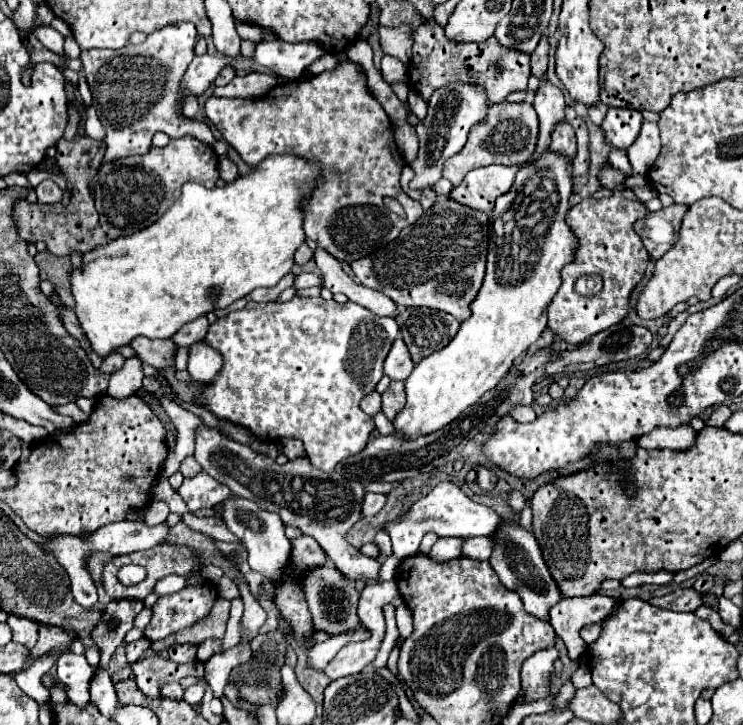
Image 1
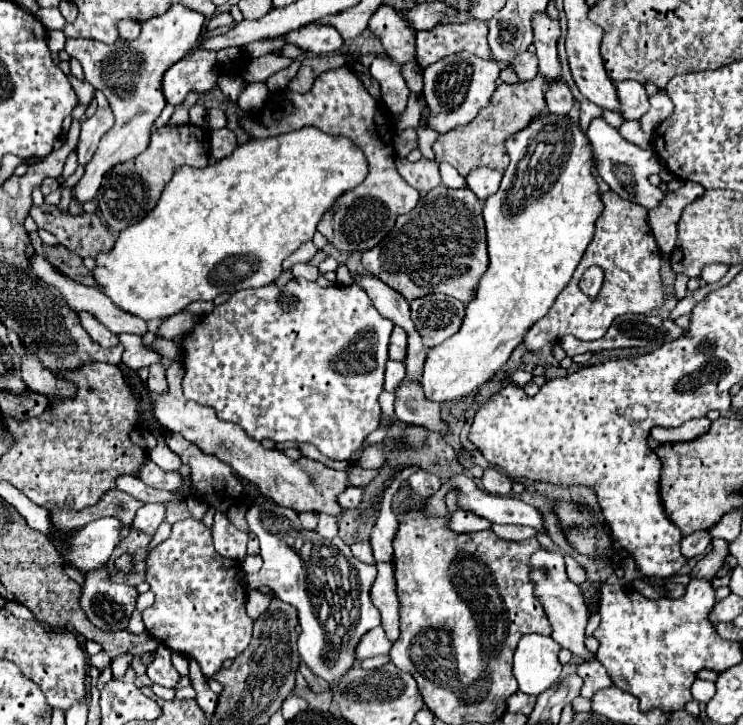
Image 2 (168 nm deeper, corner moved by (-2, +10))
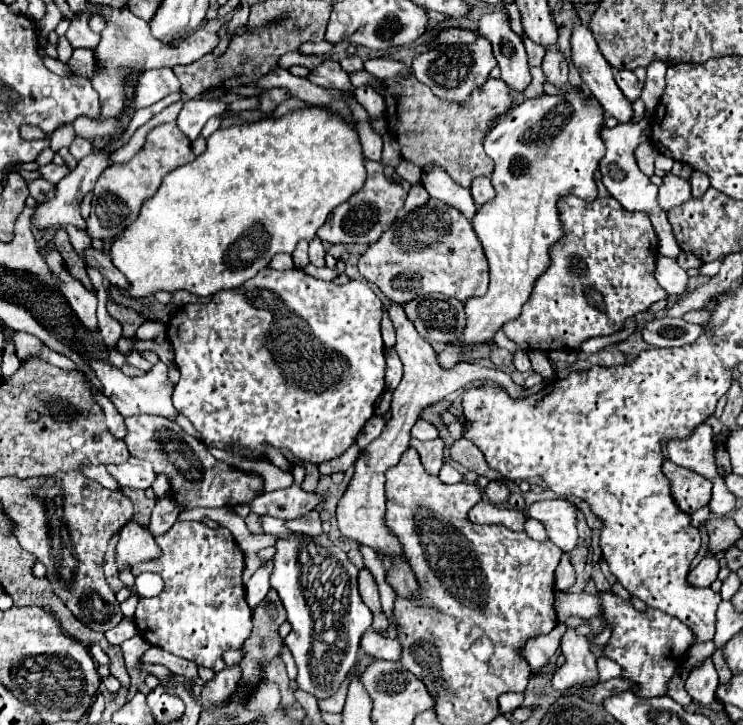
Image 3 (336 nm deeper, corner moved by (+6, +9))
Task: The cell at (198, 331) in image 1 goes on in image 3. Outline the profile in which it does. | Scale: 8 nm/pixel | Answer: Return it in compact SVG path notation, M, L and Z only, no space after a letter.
M144 322L138 330L136 330L136 336L142 338L142 340L152 340L154 336L158 336L160 332L166 332L166 328L158 322Z

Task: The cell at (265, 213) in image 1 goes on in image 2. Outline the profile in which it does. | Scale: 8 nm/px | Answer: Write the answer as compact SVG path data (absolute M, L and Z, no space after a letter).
M306 127L306 129L298 129L298 131L290 131L286 135L276 135L276 137L266 137L266 139L250 139L248 143L236 147L236 151L230 157L226 157L226 159L222 159L222 161L218 161L214 165L208 165L204 169L194 169L194 167L184 165L174 173L172 181L166 185L166 189L164 189L158 205L152 209L152 213L148 213L140 223L120 231L112 251L98 253L96 267L92 269L96 289L100 289L106 297L110 297L112 303L118 309L122 309L126 313L132 313L132 315L136 315L136 317L140 317L144 321L150 321L150 319L172 317L172 315L184 311L192 301L198 301L198 299L214 301L220 293L230 293L232 295L232 293L236 293L240 289L270 285L280 277L282 261L288 255L292 255L304 241L312 241L312 235L316 233L318 221L334 205L336 197L340 197L346 189L352 189L358 183L362 183L366 173L368 173L368 163L366 163L366 157L364 157L360 147L356 147L346 137L334 137L334 135L322 133L320 129L314 129L314 127Z

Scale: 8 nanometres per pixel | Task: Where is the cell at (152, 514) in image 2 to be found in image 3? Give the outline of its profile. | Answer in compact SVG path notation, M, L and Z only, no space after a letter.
M128 522L116 544L116 566L122 572L124 568L132 568L142 562L150 562L162 556L160 546L156 544L154 536L144 530L138 522Z

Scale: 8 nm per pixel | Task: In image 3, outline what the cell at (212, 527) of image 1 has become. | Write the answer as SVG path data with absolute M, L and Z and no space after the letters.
M82 466L80 472L92 480L98 480L102 486L106 488L114 488L114 490L120 490L120 486L114 482L114 478L106 472L104 466Z

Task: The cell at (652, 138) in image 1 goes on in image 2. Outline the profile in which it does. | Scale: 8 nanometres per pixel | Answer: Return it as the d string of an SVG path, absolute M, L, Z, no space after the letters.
M658 91L654 97L650 97L650 109L644 117L640 117L640 129L644 133L654 133L656 127L670 117L672 113L672 101L670 97L666 97L664 91Z

